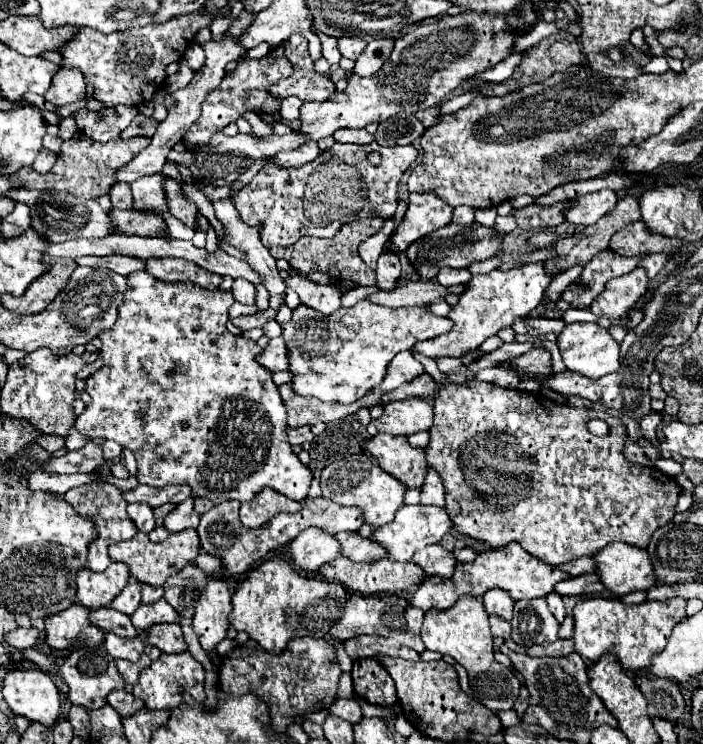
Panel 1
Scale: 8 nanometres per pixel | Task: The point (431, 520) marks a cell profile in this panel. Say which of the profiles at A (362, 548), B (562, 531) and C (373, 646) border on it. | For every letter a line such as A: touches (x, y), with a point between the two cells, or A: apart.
A: touches (380, 544)
B: touches (448, 515)
C: apart

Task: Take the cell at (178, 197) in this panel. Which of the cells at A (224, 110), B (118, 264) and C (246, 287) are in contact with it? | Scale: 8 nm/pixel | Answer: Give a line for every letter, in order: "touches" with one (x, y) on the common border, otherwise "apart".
A: apart
B: apart
C: apart

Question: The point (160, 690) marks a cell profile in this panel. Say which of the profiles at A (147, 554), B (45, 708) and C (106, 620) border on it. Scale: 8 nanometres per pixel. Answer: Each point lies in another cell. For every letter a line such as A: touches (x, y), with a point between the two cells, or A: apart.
A: apart
B: apart
C: apart

